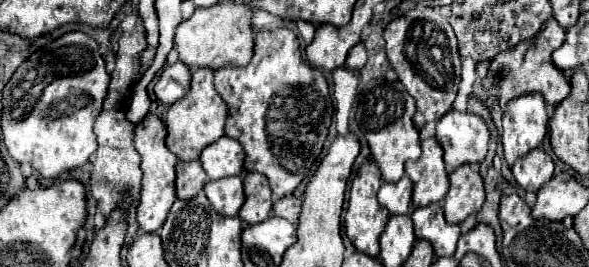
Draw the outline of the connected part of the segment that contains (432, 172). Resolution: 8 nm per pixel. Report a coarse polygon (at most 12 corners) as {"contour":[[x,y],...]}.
{"contour":[[423,140],[405,164],[413,208],[441,202],[449,190],[443,148]]}

